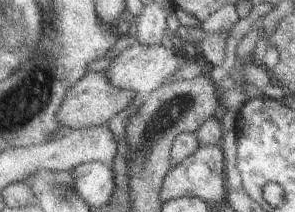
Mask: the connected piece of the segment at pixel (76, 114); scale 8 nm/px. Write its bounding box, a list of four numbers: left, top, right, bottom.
[55,71,135,129]

